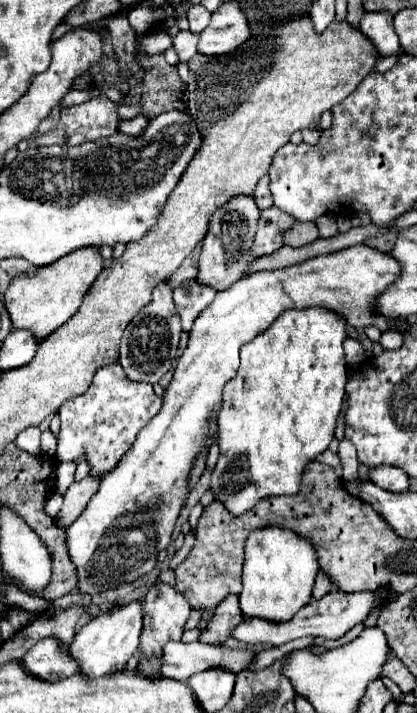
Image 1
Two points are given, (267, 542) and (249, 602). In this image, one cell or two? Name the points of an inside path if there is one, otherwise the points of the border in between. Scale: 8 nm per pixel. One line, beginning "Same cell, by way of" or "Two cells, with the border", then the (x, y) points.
Same cell, by way of (278, 570), (260, 604)

